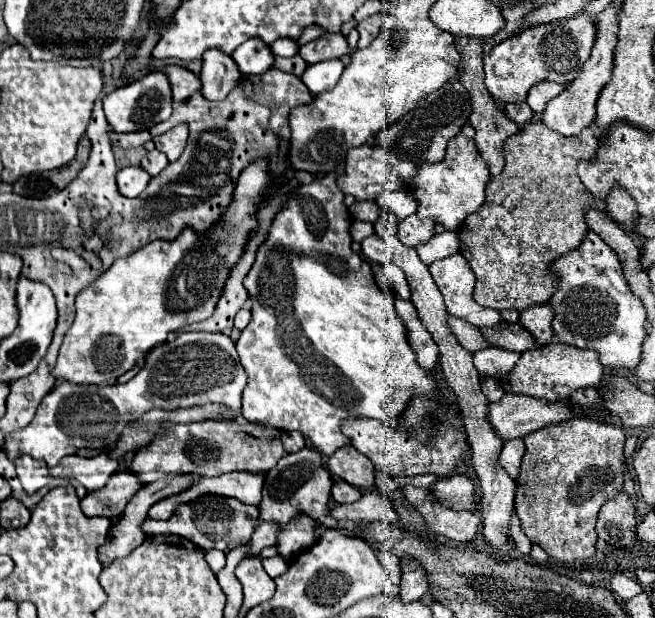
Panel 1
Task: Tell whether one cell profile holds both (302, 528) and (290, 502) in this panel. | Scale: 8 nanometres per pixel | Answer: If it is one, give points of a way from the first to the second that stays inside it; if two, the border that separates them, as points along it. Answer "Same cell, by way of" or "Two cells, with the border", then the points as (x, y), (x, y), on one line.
Two cells, with the border (277, 524), (287, 524), (293, 520), (293, 517), (305, 514), (308, 515), (308, 518), (317, 520), (320, 525)

